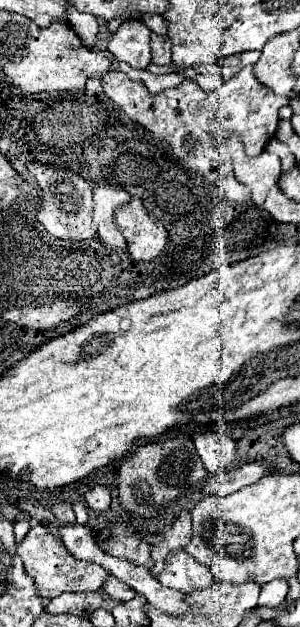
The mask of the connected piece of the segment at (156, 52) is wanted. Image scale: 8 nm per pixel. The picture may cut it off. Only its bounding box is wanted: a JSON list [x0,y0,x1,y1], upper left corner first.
[151,35,171,65]

